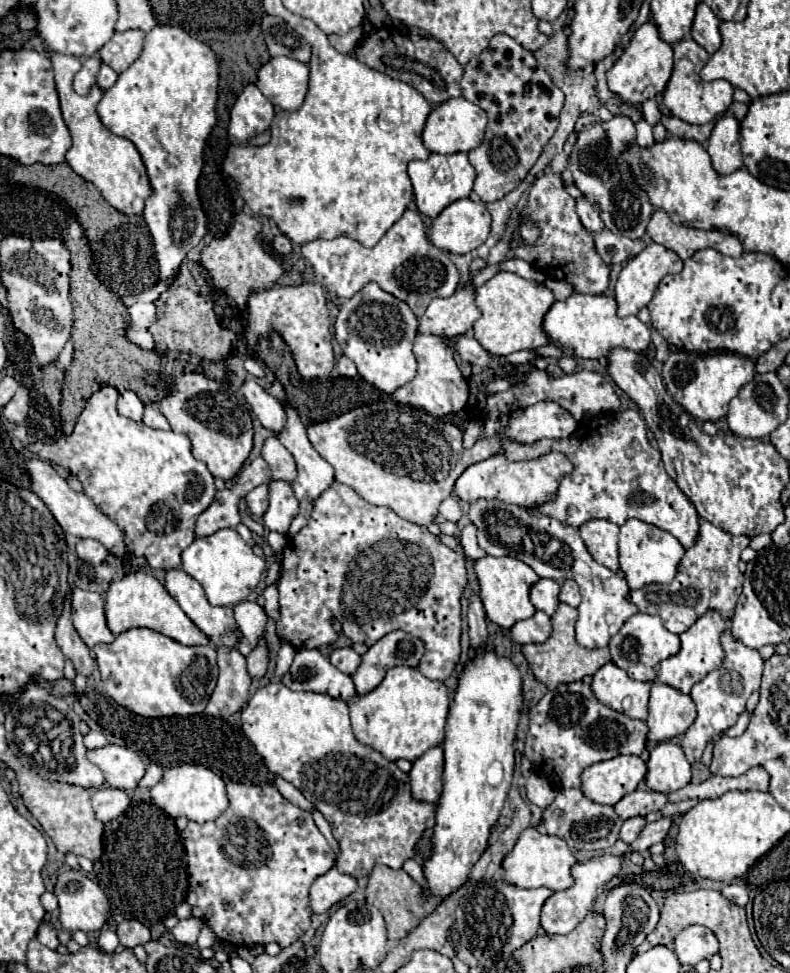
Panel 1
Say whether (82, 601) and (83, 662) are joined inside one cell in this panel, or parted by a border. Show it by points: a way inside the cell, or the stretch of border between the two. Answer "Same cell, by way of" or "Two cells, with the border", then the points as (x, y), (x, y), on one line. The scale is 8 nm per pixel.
Two cells, with the border (71, 589), (73, 625), (79, 637), (85, 642), (85, 645), (92, 650)

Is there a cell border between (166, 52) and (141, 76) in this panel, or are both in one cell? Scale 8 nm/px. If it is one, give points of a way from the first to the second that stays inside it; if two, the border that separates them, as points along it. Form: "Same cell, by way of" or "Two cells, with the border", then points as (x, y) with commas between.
Same cell, by way of (147, 58)

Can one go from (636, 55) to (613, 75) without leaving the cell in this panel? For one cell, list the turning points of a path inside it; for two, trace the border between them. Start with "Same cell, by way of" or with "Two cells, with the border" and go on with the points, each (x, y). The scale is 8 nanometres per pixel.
Same cell, by way of (629, 72)

